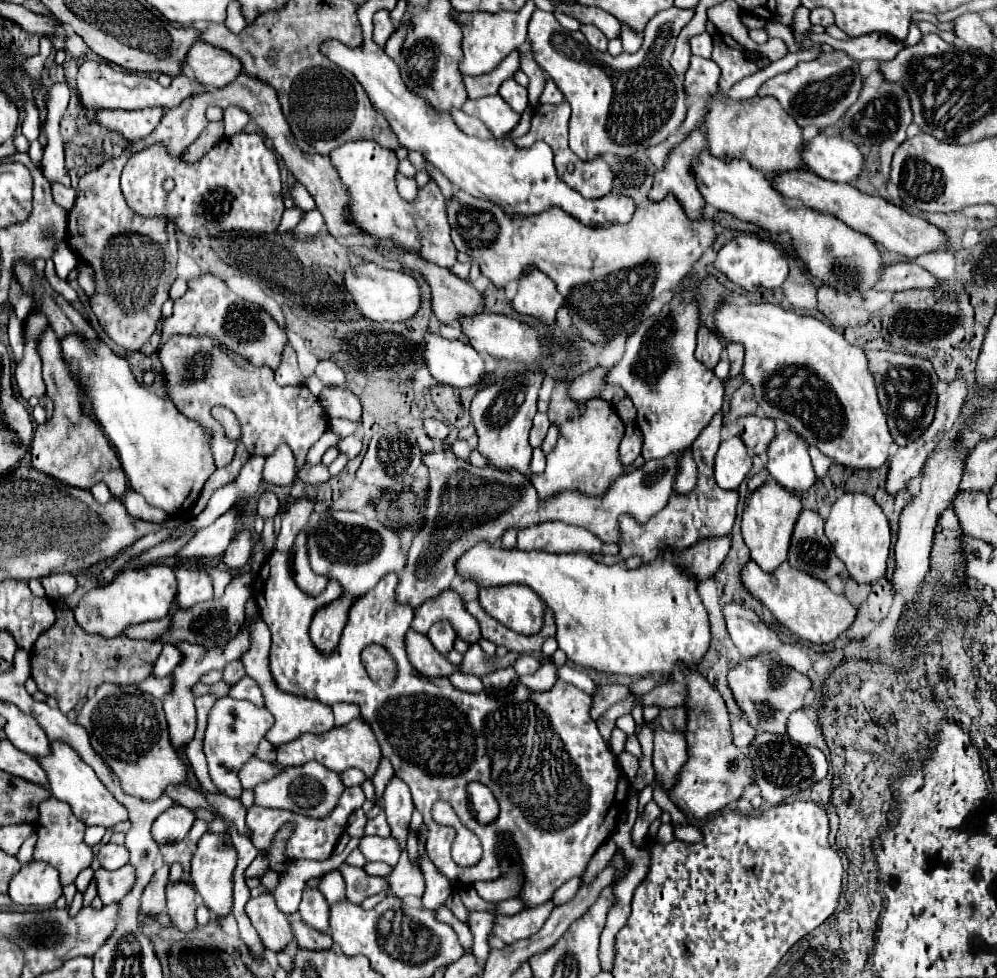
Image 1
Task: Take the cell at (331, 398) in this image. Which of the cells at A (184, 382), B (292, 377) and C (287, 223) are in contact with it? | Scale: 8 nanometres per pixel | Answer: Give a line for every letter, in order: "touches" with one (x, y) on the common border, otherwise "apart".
A: touches (322, 407)
B: apart
C: apart

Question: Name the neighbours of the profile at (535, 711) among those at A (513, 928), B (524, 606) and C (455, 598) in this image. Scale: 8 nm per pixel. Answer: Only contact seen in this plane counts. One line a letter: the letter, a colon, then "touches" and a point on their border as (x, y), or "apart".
A: touches (538, 905)
B: apart
C: touches (412, 618)

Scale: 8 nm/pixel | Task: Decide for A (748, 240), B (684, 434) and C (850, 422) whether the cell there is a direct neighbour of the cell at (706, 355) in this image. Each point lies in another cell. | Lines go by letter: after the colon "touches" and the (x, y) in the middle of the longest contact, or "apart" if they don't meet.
A: apart
B: touches (695, 349)
C: touches (719, 336)

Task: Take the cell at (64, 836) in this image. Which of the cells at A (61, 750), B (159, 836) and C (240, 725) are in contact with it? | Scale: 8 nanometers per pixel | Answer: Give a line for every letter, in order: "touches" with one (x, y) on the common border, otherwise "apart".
A: touches (70, 809)
B: apart
C: apart

